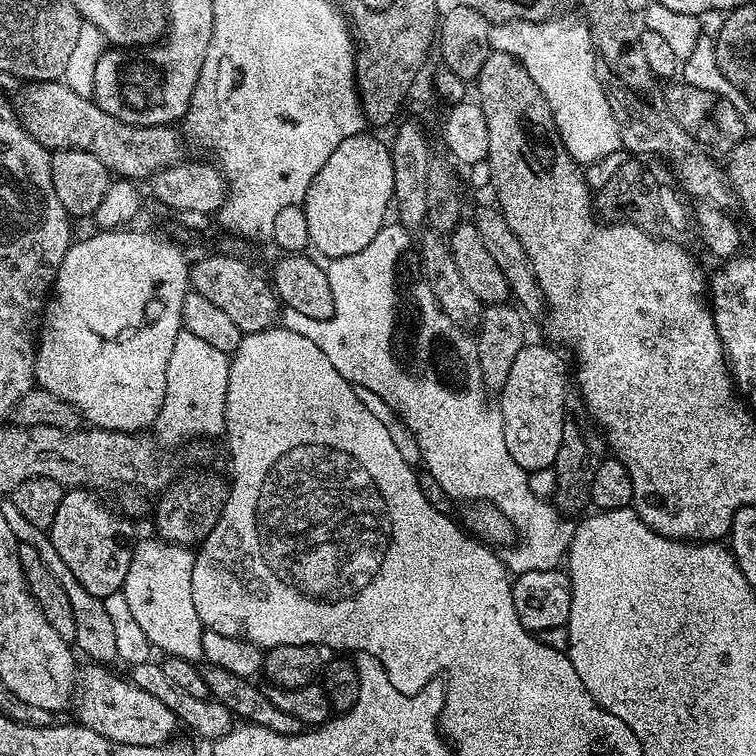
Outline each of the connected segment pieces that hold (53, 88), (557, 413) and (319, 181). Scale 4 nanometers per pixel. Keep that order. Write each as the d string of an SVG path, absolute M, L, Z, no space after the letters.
M60 80L32 82L27 88L28 93L20 101L15 101L16 115L22 127L52 152L86 150L86 154L94 154L94 158L98 158L113 177L133 182L147 181L185 159L185 141L175 127L139 128L116 120L106 114L95 100L76 94Z
M532 342L525 343L522 350L518 350L518 354L514 358L514 364L510 366L510 374L506 374L506 382L498 389L498 396L500 396L500 402L498 401L498 411L501 416L501 420L504 423L504 433L506 434L506 450L510 450L510 458L514 458L514 462L518 462L518 466L522 466L525 472L533 472L534 470L542 470L543 468L552 468L558 458L558 446L562 442L562 422L564 421L564 397L569 391L570 376L564 373L564 360L555 352L555 347L544 344L532 344Z
M363 131L346 138L346 142L338 142L334 154L330 154L322 170L314 174L314 182L310 182L304 195L302 207L306 214L306 227L310 230L310 245L313 249L317 248L324 258L358 254L358 250L366 250L366 246L374 242L374 234L378 234L378 230L389 219L394 190L392 154L385 141L383 144L378 137L368 135L367 131Z

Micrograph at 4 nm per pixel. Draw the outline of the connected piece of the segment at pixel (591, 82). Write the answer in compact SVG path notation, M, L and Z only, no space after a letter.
M560 19L539 20L537 24L531 24L525 20L510 24L492 24L488 29L488 46L493 52L510 54L524 67L526 74L534 78L546 102L550 102L550 110L558 134L577 165L596 164L599 160L614 155L616 151L621 151L619 134L616 128L610 126L606 94L603 93L603 88L595 76L595 51L591 46L586 24L579 19L578 21Z

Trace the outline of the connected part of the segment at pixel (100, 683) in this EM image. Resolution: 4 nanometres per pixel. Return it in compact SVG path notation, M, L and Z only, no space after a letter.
M96 662L92 668L83 669L78 680L78 695L74 700L75 719L84 727L102 734L102 738L130 746L161 747L173 739L178 729L176 715L166 707L154 694L146 694L138 685L115 676L111 667Z

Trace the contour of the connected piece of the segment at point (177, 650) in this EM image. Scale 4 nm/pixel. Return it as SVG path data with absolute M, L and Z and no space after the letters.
M153 538L135 545L130 558L130 570L126 570L126 582L122 589L123 607L134 614L135 621L142 626L143 633L157 653L165 657L177 656L180 659L200 662L205 659L203 652L203 636L205 626L198 618L198 610L194 610L194 562L196 557L191 547L182 544L169 544L167 540Z

